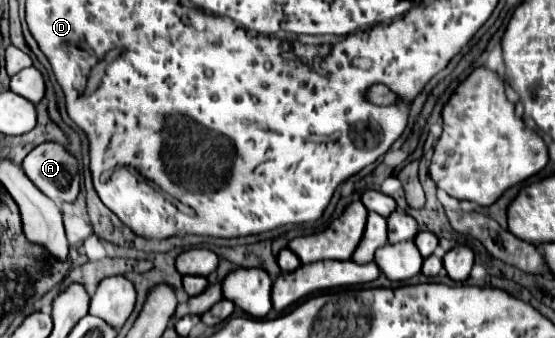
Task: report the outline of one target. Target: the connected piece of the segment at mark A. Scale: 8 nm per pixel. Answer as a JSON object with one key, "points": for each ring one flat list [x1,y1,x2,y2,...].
{"points":[[42,143,22,163,28,179,52,201,74,201,80,191,78,161,58,143]]}

